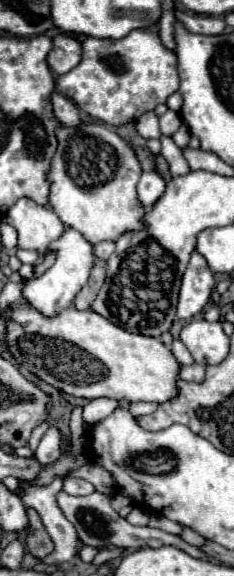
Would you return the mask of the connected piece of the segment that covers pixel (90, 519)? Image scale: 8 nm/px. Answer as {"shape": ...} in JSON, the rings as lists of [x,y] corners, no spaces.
{"shape":[[[60,491],[56,495],[56,501],[64,513],[64,517],[76,527],[76,533],[78,533],[78,539],[82,541],[82,545],[90,545],[94,549],[106,549],[108,545],[114,545],[114,547],[122,547],[122,549],[140,549],[140,547],[164,547],[164,545],[174,545],[182,551],[186,551],[188,555],[192,557],[200,557],[200,559],[208,559],[198,547],[192,547],[192,545],[186,545],[178,535],[172,535],[172,533],[166,533],[166,531],[160,531],[160,529],[152,529],[152,527],[136,527],[136,525],[130,525],[124,517],[120,517],[112,505],[110,505],[110,499],[108,495],[104,493],[90,493],[90,495],[84,495],[84,497],[74,497],[74,495],[68,495],[64,491]]]}

